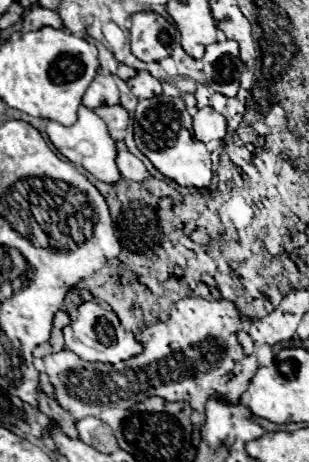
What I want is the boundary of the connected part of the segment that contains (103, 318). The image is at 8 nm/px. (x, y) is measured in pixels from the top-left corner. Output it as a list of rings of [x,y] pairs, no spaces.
[[[96,299],[84,301],[78,305],[76,321],[72,321],[70,325],[64,327],[64,341],[66,341],[66,349],[74,351],[80,359],[102,361],[102,363],[108,361],[112,365],[118,361],[126,361],[142,351],[140,341],[120,325],[116,313],[112,309],[100,307],[100,303]]]

